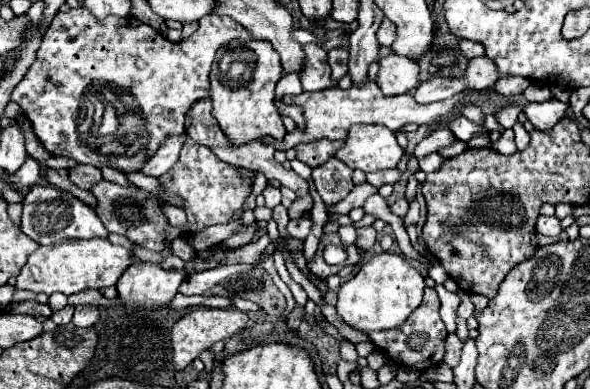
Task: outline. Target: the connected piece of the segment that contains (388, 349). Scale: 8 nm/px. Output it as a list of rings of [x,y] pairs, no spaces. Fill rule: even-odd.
[[[425,289],[423,303],[415,313],[407,317],[407,321],[401,327],[387,329],[387,331],[371,331],[367,337],[373,341],[373,345],[385,353],[387,359],[391,359],[397,365],[405,365],[411,369],[427,369],[431,365],[437,365],[443,361],[443,345],[447,337],[445,323],[439,317],[439,297],[435,289]]]

